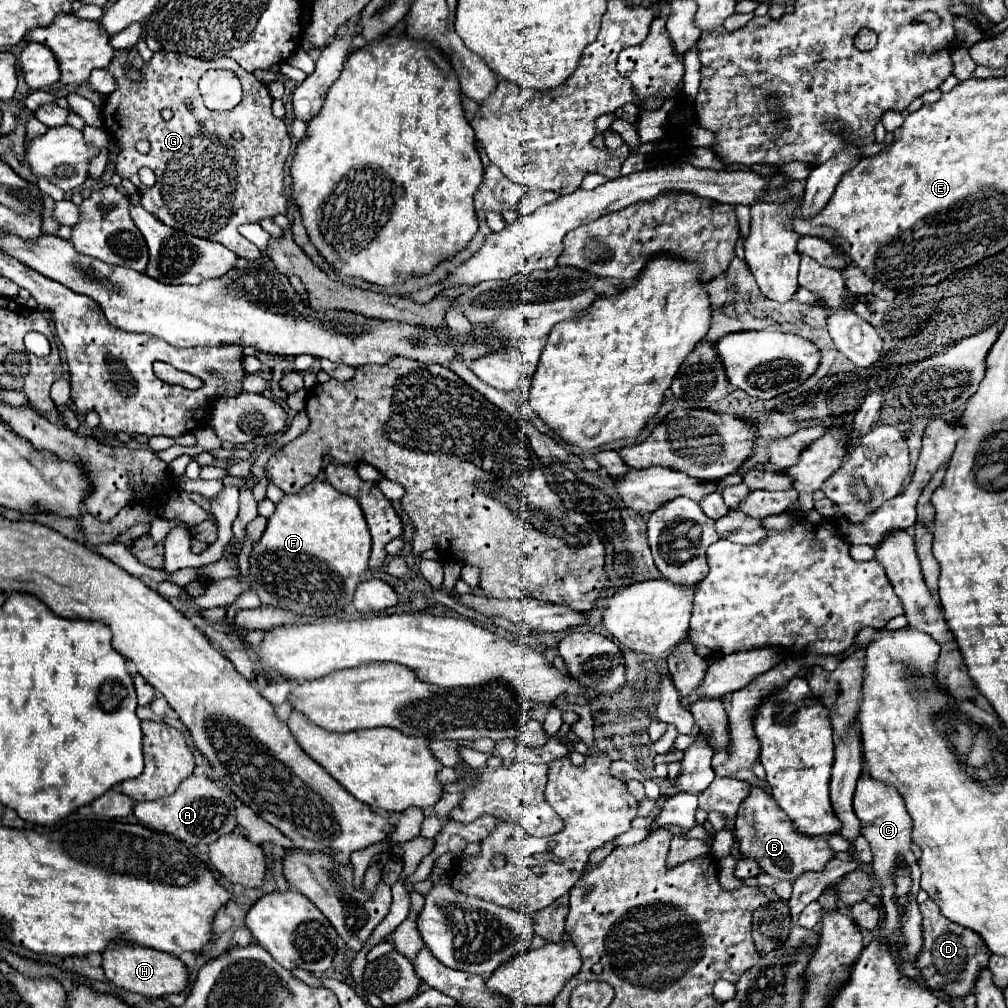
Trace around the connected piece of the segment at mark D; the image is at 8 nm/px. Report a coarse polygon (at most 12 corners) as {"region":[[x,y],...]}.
{"region":[[920,905],[918,969],[954,999],[974,993],[990,951],[980,935]]}

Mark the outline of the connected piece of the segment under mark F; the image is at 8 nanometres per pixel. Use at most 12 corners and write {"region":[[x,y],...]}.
{"region":[[328,481],[284,495],[250,575],[212,581],[200,609],[252,589],[330,619],[368,569],[358,501]]}

